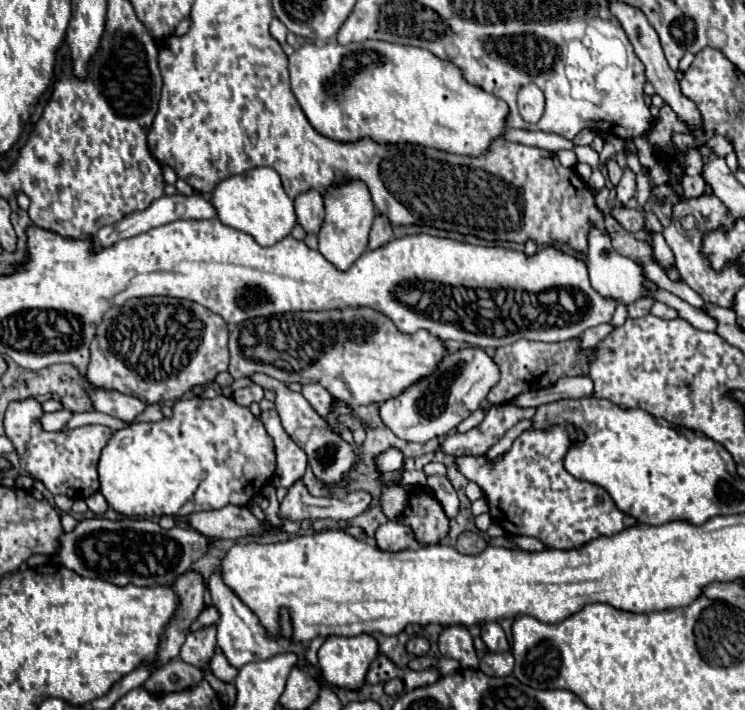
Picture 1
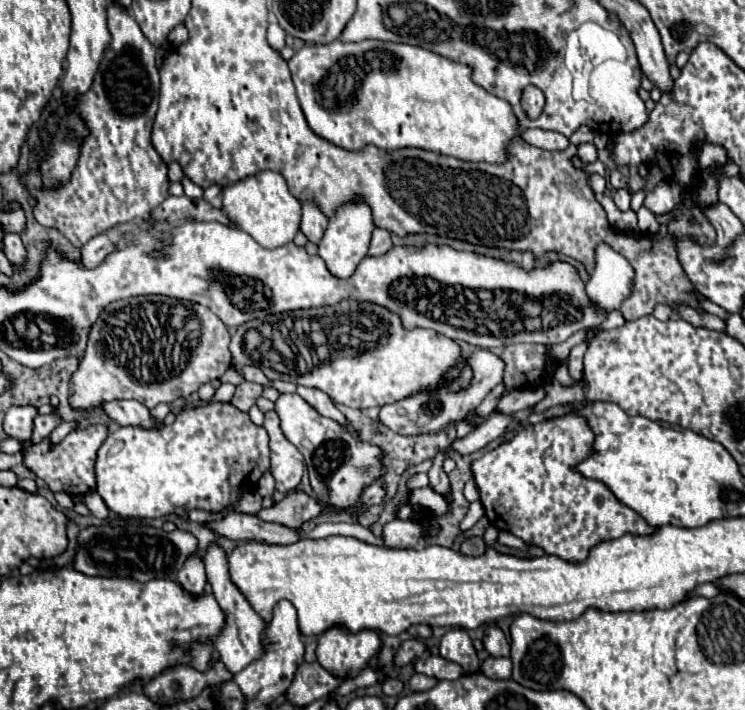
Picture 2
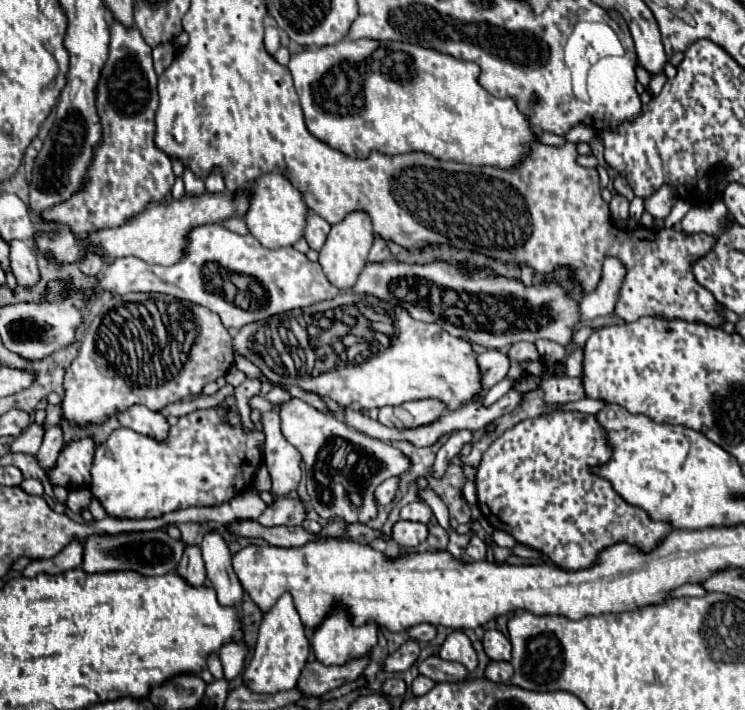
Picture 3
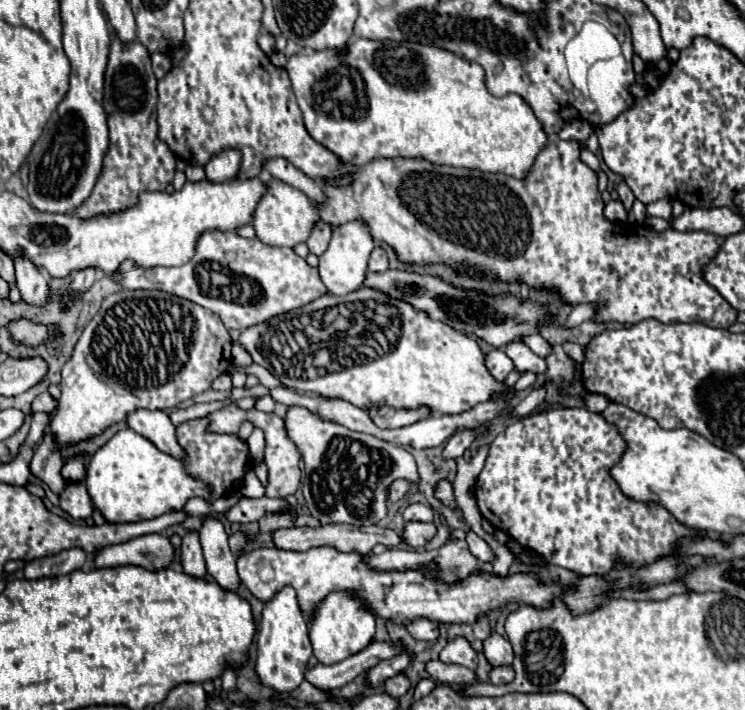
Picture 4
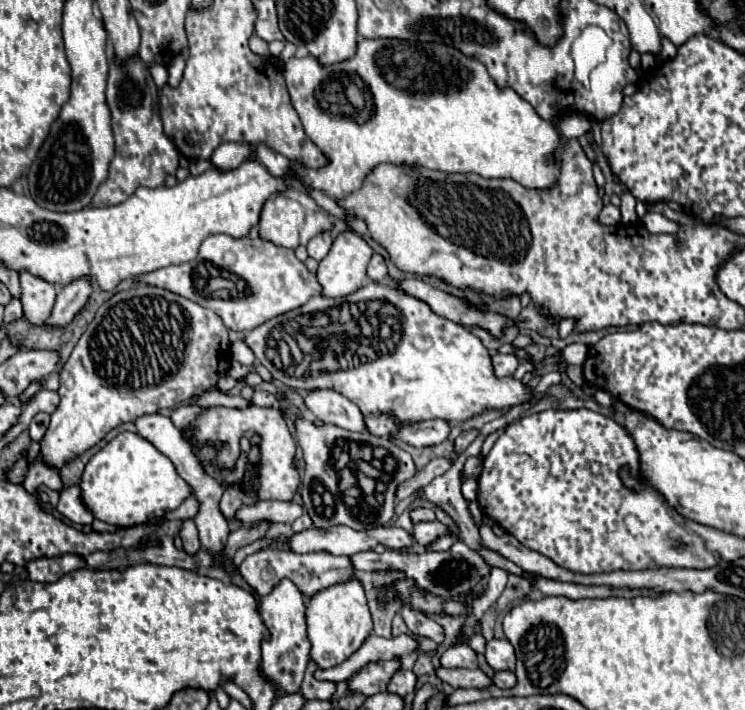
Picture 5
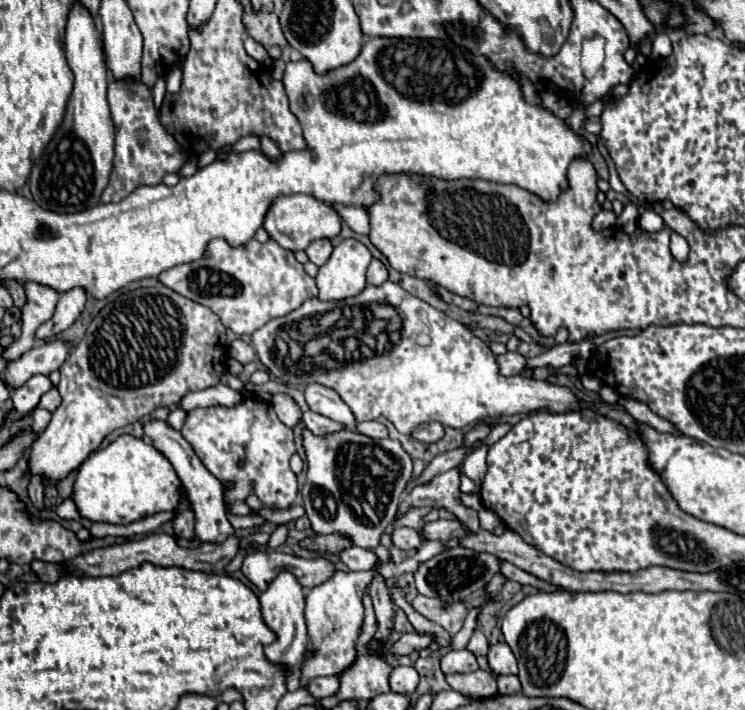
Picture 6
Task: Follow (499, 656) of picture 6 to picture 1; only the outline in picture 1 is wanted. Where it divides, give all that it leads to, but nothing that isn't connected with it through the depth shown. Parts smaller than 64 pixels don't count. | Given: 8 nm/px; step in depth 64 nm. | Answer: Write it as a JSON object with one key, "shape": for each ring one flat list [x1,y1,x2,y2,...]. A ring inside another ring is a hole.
{"shape":[[484,622,482,624,482,640,490,652,508,652,510,650,504,630,500,628,498,622]]}

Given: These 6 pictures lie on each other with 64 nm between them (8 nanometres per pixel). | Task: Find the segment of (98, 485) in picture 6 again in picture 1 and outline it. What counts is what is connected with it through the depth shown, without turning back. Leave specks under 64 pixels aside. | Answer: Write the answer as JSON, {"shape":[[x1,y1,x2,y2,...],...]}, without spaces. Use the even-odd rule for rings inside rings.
{"shape":[[216,396,214,400,192,398,192,400,176,402,172,418,164,418,160,422,150,422,150,424,148,422,134,422,134,424,128,424,126,428,122,428,122,430,116,430,112,434,112,438,108,440,108,444,104,446,104,450,102,450,102,456,100,456,100,462,98,462,98,476,100,476,100,494,106,498,110,508,114,508,122,516,138,516,138,518,160,518,164,514,168,514,168,516,176,516,176,514,186,516,190,512,200,512,200,510,218,510,218,508,224,508,228,504,246,506,252,496,262,492,266,480,274,476,274,448,272,448,272,438,266,434,262,422,258,418,254,418,248,408,238,406,232,398,226,398,226,396],[200,454,208,462,206,472,204,472,204,464,202,464],[232,466,234,466,234,478,232,478]]}

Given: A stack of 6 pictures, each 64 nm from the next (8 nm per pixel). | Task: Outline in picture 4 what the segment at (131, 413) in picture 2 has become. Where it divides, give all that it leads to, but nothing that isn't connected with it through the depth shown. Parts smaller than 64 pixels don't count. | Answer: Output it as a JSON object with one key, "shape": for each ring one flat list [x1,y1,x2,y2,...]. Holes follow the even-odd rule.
{"shape":[[140,410,128,416,128,426,138,432,140,436,148,438,152,444,156,444,158,450,182,460,186,458,184,448,176,440,176,428,172,426,170,418,166,412,148,412]]}

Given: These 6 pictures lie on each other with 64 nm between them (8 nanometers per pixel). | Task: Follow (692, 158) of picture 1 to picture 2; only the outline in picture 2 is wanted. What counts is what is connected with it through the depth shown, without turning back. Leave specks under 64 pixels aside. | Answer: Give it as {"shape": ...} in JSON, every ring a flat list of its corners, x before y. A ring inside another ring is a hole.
{"shape":[[704,144,700,148,700,152,698,152,698,160,700,160,700,168,702,170,706,170,710,166,716,166,716,164,724,166,728,162,724,148,716,148,714,144]]}

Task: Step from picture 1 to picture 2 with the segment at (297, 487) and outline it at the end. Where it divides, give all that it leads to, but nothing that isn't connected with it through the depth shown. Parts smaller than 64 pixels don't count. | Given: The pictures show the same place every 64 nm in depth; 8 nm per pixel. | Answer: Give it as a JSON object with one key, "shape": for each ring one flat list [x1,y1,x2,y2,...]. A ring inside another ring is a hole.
{"shape":[[376,482,376,484,372,484,372,488,368,488,368,492,364,492,364,496,362,496,362,504,366,504,366,506,382,504,382,502,384,502,384,496,386,496,384,482],[296,490,286,494,286,498,282,498,280,502,274,502,270,508,262,508,258,512,258,518,264,522,276,522,290,528,300,528,304,522,312,520,320,512,324,512,324,508,320,508,320,504,316,504,314,498]]}

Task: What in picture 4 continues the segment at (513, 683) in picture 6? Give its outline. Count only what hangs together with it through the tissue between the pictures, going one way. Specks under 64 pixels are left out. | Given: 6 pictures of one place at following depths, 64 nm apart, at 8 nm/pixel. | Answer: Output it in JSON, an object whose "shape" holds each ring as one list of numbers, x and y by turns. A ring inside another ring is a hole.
{"shape":[[492,668,490,672,490,682,492,684,510,684,514,680,514,670,508,668]]}

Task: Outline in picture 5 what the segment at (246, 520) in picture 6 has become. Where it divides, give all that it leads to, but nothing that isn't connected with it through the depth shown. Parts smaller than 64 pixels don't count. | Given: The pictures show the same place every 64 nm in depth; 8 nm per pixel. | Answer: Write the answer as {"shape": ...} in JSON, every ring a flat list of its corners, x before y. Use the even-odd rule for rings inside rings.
{"shape":[[228,486,224,490,224,496,222,496,222,514,228,518,228,520,234,520,236,518,236,510,240,506,250,506,256,502,256,496,248,496,242,492,240,486]]}

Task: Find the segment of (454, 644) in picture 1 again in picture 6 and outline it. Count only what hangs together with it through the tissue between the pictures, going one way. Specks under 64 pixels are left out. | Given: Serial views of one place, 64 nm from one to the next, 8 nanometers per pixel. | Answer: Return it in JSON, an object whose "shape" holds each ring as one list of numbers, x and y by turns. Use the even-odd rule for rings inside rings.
{"shape":[[448,650,442,656,442,672,448,674,468,674,474,672,478,668,476,664,476,656,472,652,464,650]]}

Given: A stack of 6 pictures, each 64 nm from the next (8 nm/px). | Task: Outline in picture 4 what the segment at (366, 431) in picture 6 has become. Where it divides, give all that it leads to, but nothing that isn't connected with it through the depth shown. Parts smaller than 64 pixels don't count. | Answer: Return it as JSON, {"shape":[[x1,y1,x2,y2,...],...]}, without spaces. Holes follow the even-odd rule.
{"shape":[[380,408,378,414,372,418,372,422,378,428,402,428,408,424,414,424,422,418,428,418,430,412,428,408,418,408,416,412,404,412,404,410,396,410,396,408]]}

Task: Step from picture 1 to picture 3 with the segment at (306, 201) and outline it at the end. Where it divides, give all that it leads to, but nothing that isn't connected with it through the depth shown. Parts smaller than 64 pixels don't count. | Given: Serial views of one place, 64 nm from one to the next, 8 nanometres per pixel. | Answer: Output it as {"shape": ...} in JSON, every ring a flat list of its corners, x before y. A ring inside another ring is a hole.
{"shape":[[314,212,308,214,308,224,306,224,306,242,312,250,320,250,328,238,330,232,330,224,326,220,322,220,320,216,316,216]]}

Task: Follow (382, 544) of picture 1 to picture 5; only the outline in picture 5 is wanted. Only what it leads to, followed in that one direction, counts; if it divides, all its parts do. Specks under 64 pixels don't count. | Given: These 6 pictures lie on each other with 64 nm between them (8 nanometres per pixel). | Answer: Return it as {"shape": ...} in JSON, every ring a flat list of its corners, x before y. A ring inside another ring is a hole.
{"shape":[[434,520,434,522,418,522,414,526,414,532,412,532,416,544,420,544,420,546,428,546,430,542,434,542,436,538,446,536,446,534,450,534,450,530,438,520]]}

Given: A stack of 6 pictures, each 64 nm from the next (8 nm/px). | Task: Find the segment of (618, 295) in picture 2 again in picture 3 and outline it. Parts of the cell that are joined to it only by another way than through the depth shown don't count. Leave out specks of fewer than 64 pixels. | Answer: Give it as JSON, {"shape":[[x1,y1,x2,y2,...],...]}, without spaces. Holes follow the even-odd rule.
{"shape":[[616,258,604,260,602,280,596,292,590,292,588,296,580,298,578,304,580,322,590,322,598,316,612,314,612,308,616,304,616,292,620,290,620,280,624,280,624,266]]}

